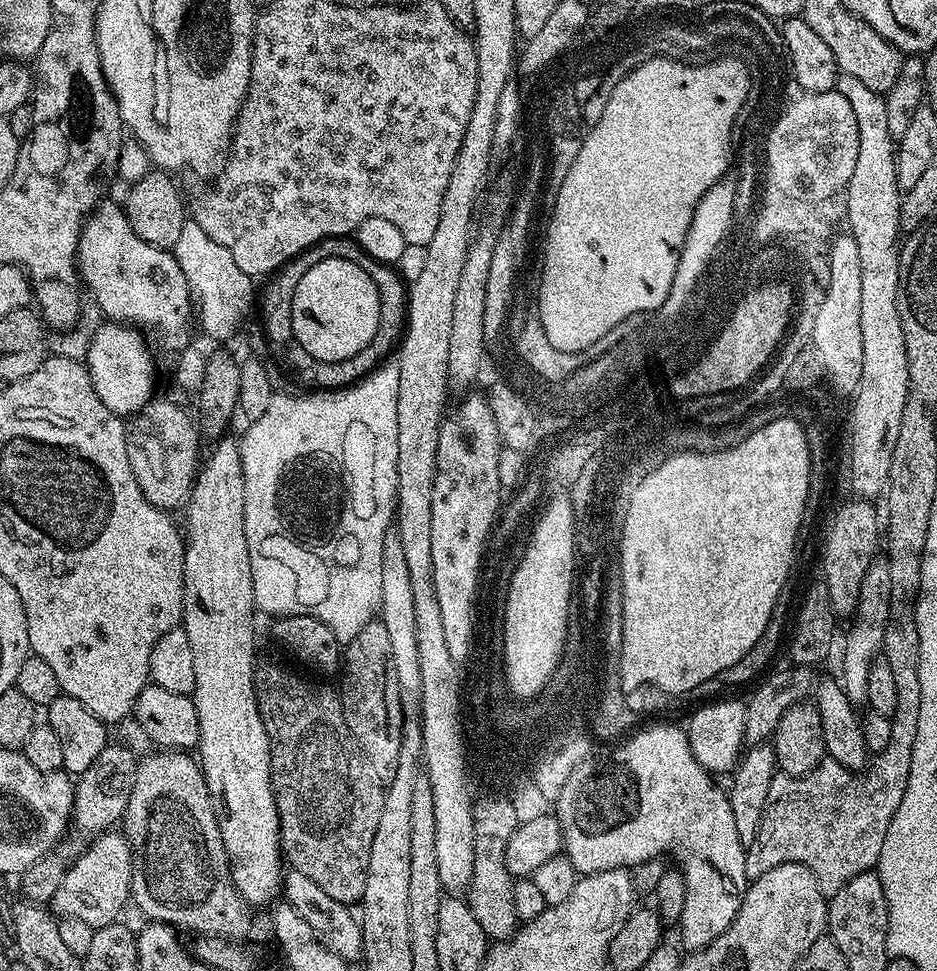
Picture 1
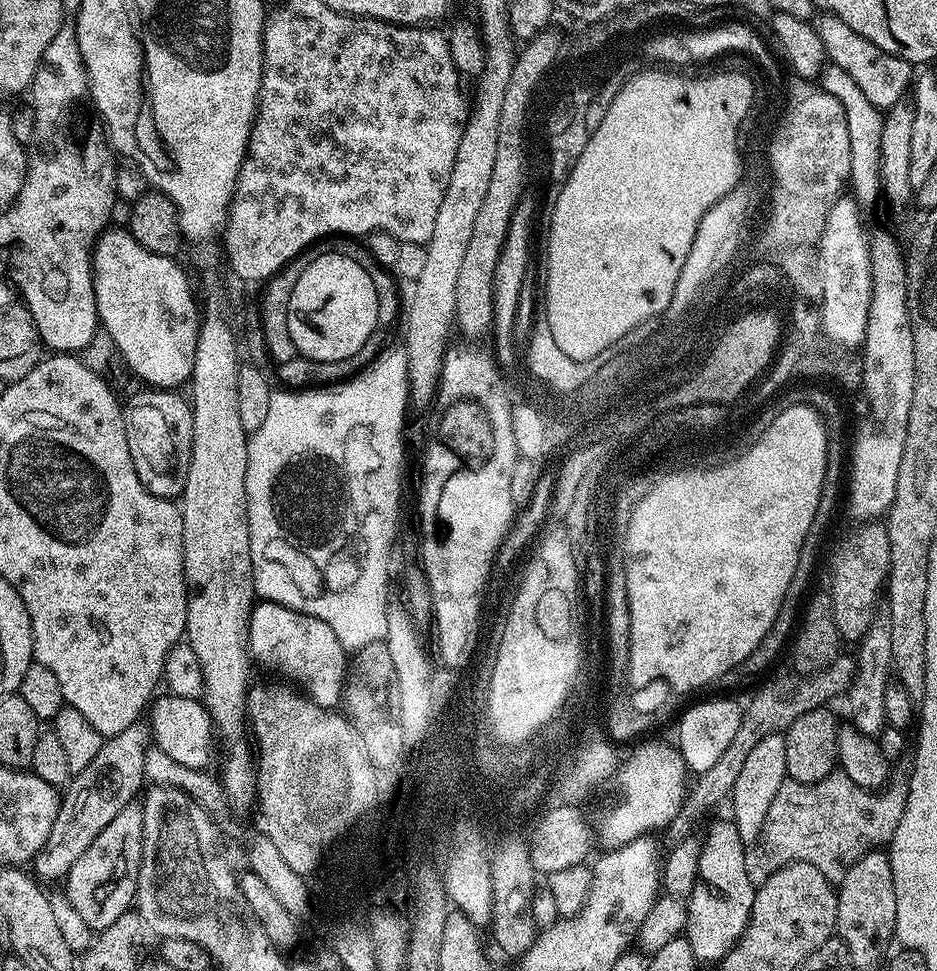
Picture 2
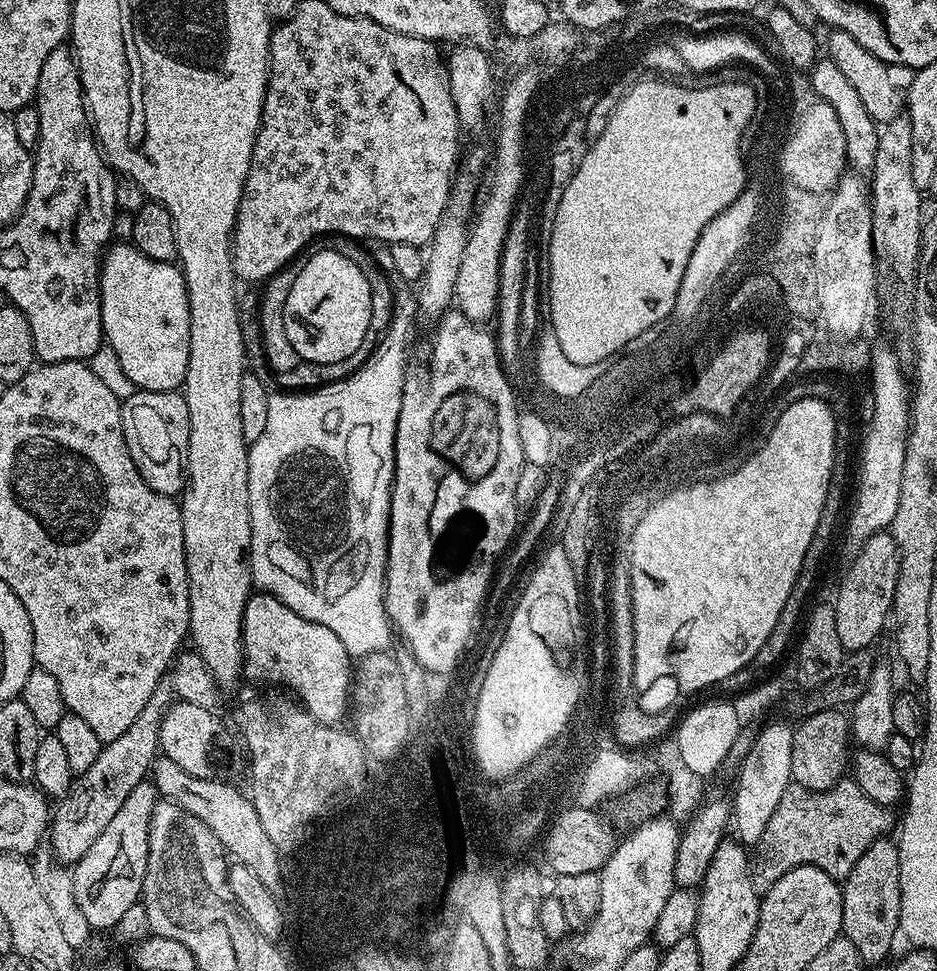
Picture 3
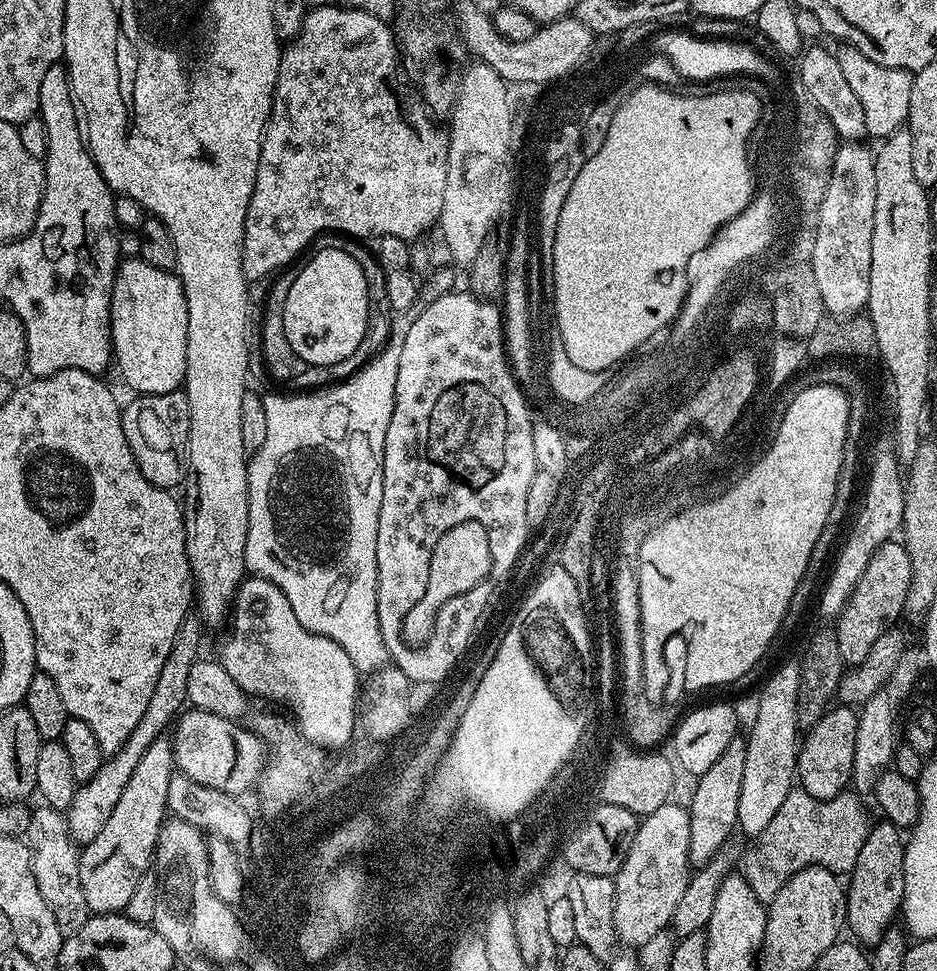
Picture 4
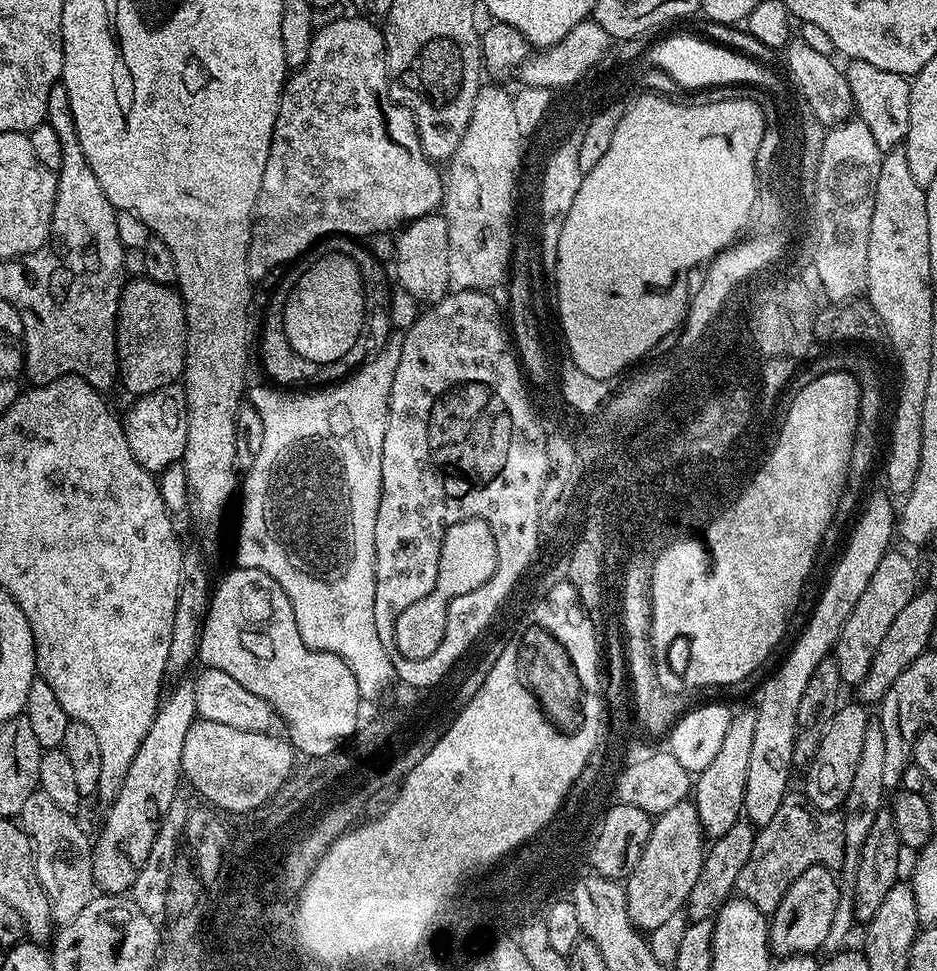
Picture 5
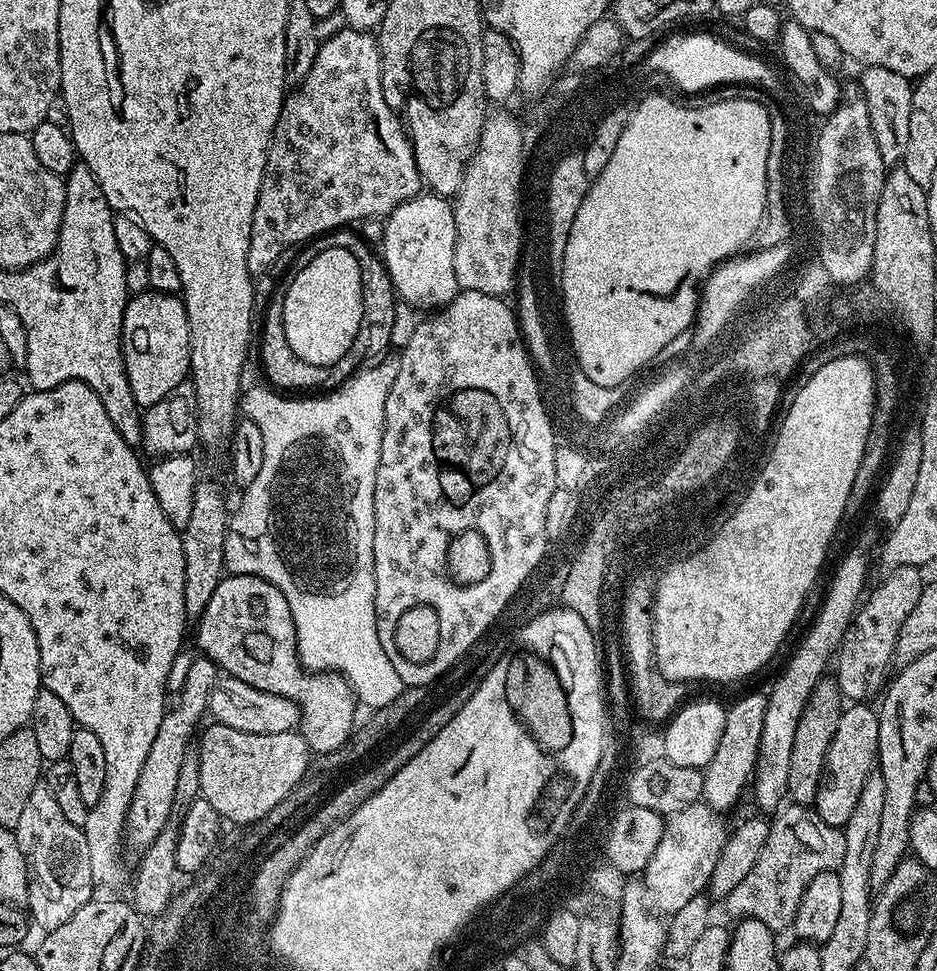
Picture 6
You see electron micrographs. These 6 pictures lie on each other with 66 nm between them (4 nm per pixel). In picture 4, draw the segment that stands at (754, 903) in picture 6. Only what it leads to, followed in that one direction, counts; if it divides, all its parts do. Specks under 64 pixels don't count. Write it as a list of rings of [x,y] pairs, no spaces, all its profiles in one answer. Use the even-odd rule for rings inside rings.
[[[792,787],[790,794],[786,794],[782,807],[778,809],[778,814],[774,814],[774,819],[766,825],[766,830],[762,830],[762,834],[755,837],[753,844],[756,845],[746,852],[742,860],[744,880],[764,905],[771,904],[778,890],[782,890],[782,886],[786,886],[786,882],[790,882],[790,878],[794,878],[794,874],[798,874],[798,870],[803,868],[829,868],[837,874],[848,874],[852,871],[870,831],[868,812],[859,799],[863,800],[855,791],[845,790],[829,800],[819,800],[806,794],[802,787]]]

